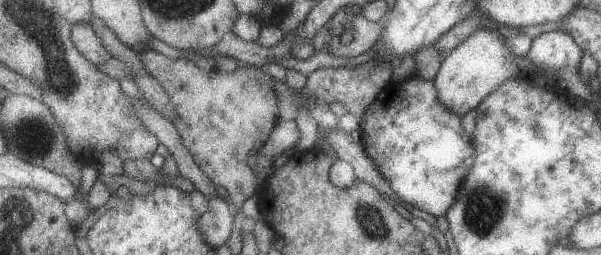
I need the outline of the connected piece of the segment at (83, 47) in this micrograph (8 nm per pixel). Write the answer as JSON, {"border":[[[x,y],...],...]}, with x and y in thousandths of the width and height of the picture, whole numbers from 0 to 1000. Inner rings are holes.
{"border":[[[121,94],[120,145],[130,196],[156,255],[166,259],[186,227],[186,212],[180,204],[170,149],[160,133],[151,94]]]}

